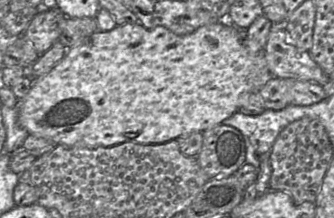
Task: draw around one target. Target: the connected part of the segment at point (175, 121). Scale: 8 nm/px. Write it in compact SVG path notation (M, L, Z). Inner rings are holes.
M216 22L198 28L195 32L178 36L165 27L158 26L146 29L139 23L117 25L114 29L93 34L86 43L67 49L63 59L46 75L33 80L29 93L18 101L19 123L29 134L45 137L56 145L68 147L110 147L124 142L137 144L162 144L191 133L201 132L221 124L233 113L238 112L238 100L244 93L258 93L273 76L271 75L264 55L251 55L243 44L243 31L233 25Z

